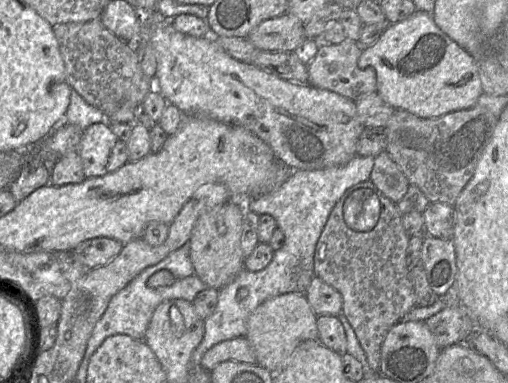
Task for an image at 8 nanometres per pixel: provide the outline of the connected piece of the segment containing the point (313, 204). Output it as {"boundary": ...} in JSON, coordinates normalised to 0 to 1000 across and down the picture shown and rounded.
{"boundary":[[[701,405],[683,426],[667,433],[610,444],[579,444],[571,465],[547,493],[528,507],[500,514],[484,527],[484,551],[500,554],[510,564],[528,559],[541,572],[545,593],[559,608],[559,637],[549,653],[539,655],[537,674],[524,700],[508,710],[496,710],[480,700],[453,739],[431,755],[423,807],[402,838],[400,885],[376,927],[376,956],[396,953],[400,927],[421,901],[465,880],[482,880],[490,825],[520,786],[561,765],[602,765],[614,726],[620,723],[618,658],[622,637],[650,556],[681,496],[711,475],[728,473],[736,420],[736,407]]]}

